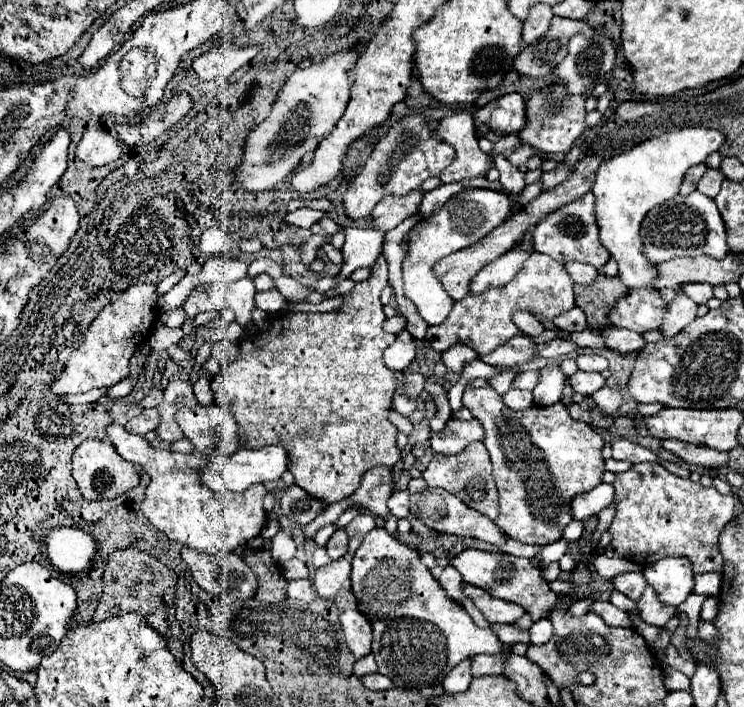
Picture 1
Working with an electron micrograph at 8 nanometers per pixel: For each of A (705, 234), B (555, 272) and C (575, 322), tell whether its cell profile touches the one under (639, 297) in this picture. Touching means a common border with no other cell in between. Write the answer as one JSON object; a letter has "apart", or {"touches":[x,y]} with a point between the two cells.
{"A":"apart","B":"apart","C":"apart"}

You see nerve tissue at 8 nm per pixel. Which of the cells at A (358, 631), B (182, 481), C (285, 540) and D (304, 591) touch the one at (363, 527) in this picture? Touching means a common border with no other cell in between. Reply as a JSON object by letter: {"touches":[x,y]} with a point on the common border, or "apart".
{"A":"apart","B":"apart","C":"apart","D":"apart"}

